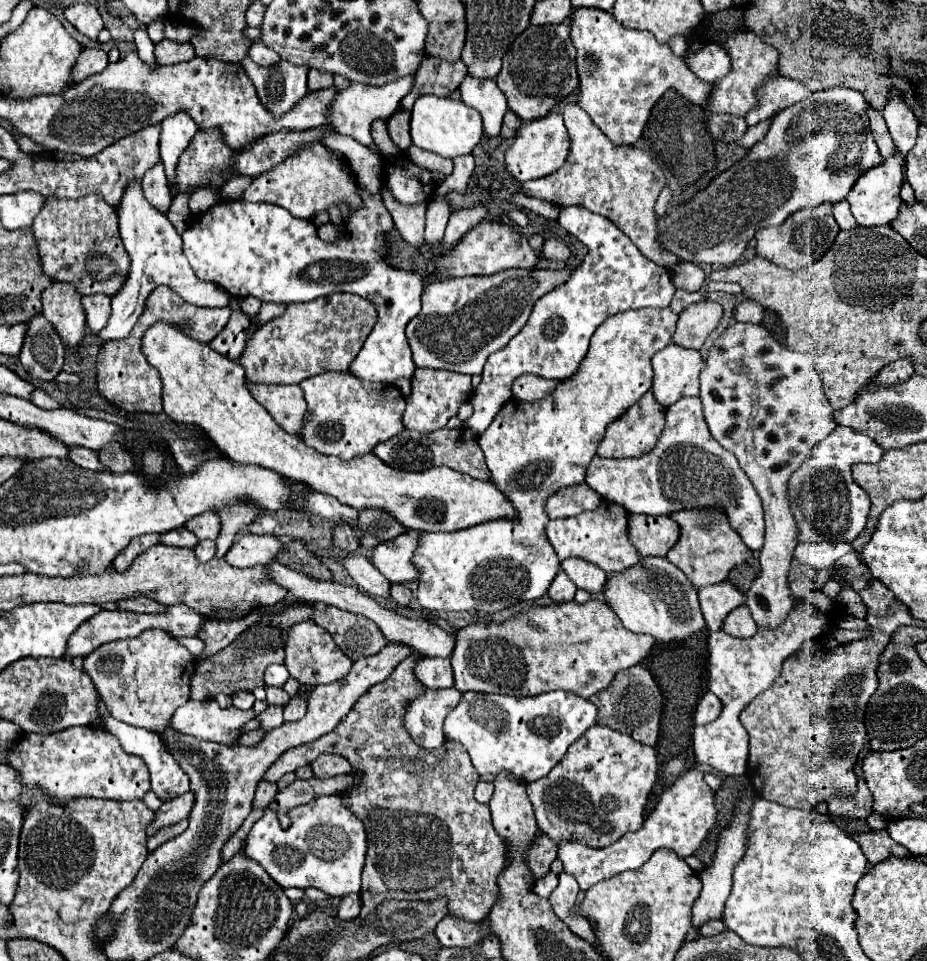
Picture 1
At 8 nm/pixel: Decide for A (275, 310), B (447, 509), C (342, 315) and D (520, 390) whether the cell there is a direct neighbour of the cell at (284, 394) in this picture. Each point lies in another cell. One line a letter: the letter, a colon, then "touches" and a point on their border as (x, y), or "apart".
A: apart
B: touches (268, 411)
C: touches (271, 384)
D: apart

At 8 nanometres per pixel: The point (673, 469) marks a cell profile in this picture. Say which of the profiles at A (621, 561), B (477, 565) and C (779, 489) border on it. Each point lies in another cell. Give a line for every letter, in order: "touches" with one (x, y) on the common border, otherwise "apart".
A: touches (617, 504)
B: touches (587, 466)
C: touches (731, 453)

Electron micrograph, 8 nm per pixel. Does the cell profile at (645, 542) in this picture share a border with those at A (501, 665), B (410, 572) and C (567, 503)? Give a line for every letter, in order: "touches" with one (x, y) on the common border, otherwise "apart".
A: apart
B: apart
C: apart

